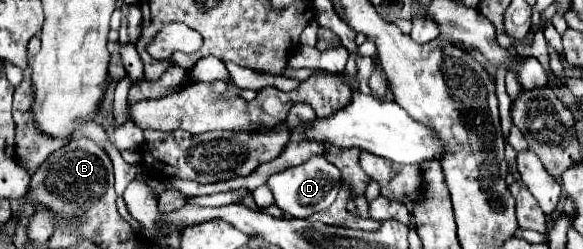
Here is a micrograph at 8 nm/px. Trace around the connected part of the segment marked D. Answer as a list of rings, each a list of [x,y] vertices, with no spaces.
[[[316,155],[316,157],[312,157],[310,161],[306,161],[298,167],[290,167],[286,171],[272,175],[268,179],[268,187],[274,193],[276,205],[284,213],[290,213],[298,219],[306,219],[316,211],[328,209],[334,203],[338,191],[342,189],[342,183],[340,183],[340,171],[332,163],[328,163],[322,155]]]

